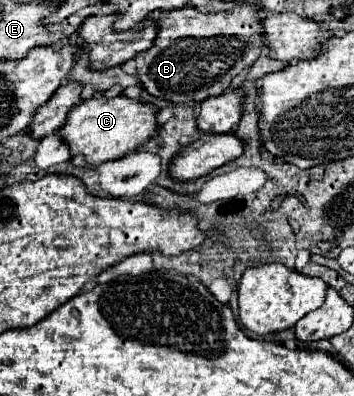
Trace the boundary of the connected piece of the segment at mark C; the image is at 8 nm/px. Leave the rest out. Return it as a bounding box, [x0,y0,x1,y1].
[58,95,158,167]

